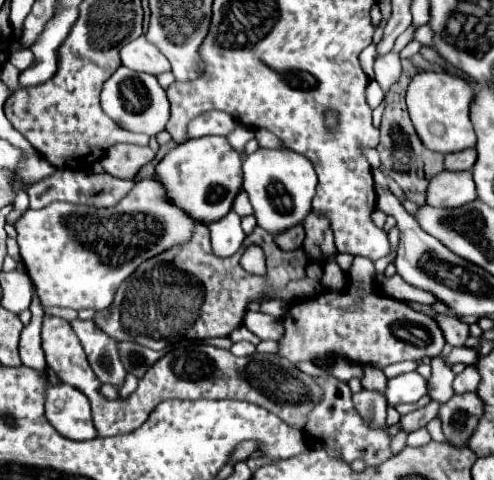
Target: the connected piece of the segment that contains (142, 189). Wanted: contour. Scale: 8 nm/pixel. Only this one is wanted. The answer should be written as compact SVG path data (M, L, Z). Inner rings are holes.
M141 179L111 209L53 201L39 211L27 209L15 223L15 229L25 269L45 309L69 307L75 311L101 311L111 305L115 289L147 257L155 257L163 249L187 241L193 225L187 215L167 203L163 187L155 179Z

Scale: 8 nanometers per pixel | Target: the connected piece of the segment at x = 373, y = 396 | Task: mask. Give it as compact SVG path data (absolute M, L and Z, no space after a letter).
M361 389L359 393L353 395L353 401L355 401L355 409L359 409L359 413L363 413L363 417L367 417L373 425L383 425L385 423L383 393Z

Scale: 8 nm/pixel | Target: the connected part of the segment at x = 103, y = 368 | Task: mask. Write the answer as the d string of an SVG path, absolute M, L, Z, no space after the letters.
M75 319L71 321L75 333L81 339L81 345L87 353L87 359L99 377L101 383L113 383L113 385L123 385L125 379L125 369L119 359L117 351L117 341L109 337L103 329L95 325L95 321L81 321Z

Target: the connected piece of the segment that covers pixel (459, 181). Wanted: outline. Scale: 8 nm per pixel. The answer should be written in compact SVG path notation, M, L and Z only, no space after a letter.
M441 171L429 181L427 205L431 207L461 207L477 197L471 171Z

